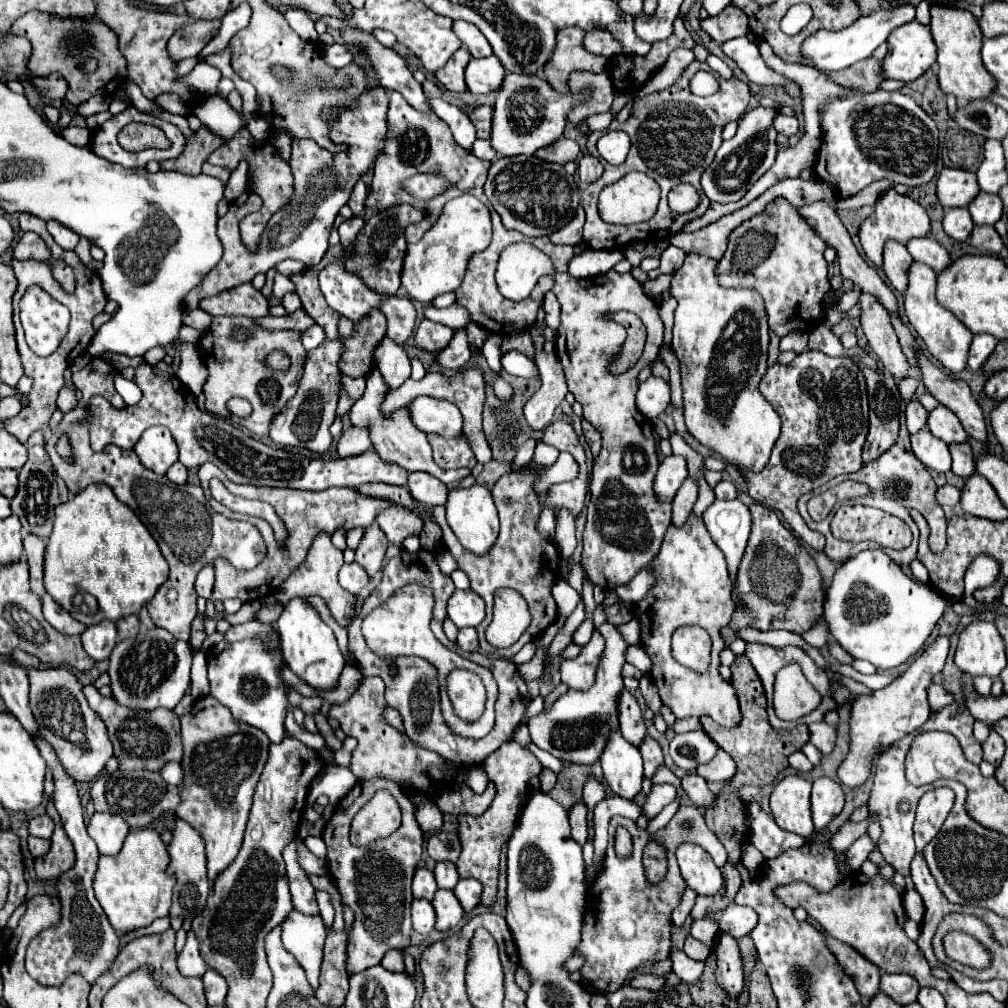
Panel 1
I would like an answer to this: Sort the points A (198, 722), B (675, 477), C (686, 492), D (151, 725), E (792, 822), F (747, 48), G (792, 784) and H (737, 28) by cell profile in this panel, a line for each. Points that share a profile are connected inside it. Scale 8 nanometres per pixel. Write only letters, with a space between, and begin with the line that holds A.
A
B
C
D
E G
F
H

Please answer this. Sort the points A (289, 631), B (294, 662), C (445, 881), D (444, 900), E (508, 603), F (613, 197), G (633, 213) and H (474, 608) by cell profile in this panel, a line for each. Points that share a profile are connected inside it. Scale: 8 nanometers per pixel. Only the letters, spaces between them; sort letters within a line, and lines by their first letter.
A B
C
D
E
F G
H

